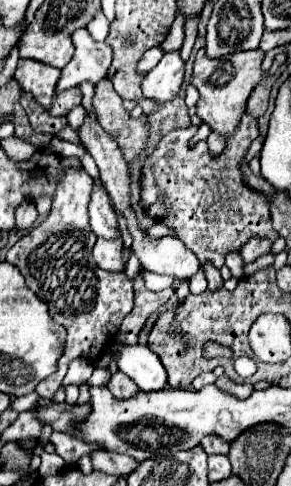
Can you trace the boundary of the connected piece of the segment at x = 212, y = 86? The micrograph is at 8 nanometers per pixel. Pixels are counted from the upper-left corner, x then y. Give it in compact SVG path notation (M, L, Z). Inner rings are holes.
M205 49L197 51L197 59L193 65L193 79L191 83L199 89L199 101L197 101L197 115L213 129L213 133L223 135L223 137L233 137L239 123L241 115L247 111L247 99L255 85L263 79L269 77L261 69L263 61L263 51L261 49L251 49L251 51L239 51L239 53L229 53L229 57L221 59L211 59Z

